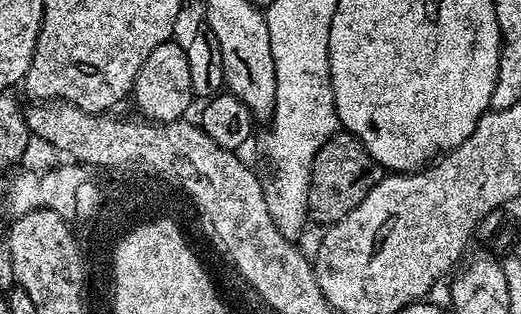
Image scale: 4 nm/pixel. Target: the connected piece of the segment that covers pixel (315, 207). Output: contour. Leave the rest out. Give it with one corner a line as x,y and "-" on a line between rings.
338,131
329,141
322,143
318,155
314,155
312,174
308,184
308,208
311,216
327,227
341,221
368,192
373,189
382,176
382,166
366,151
366,147
352,133

